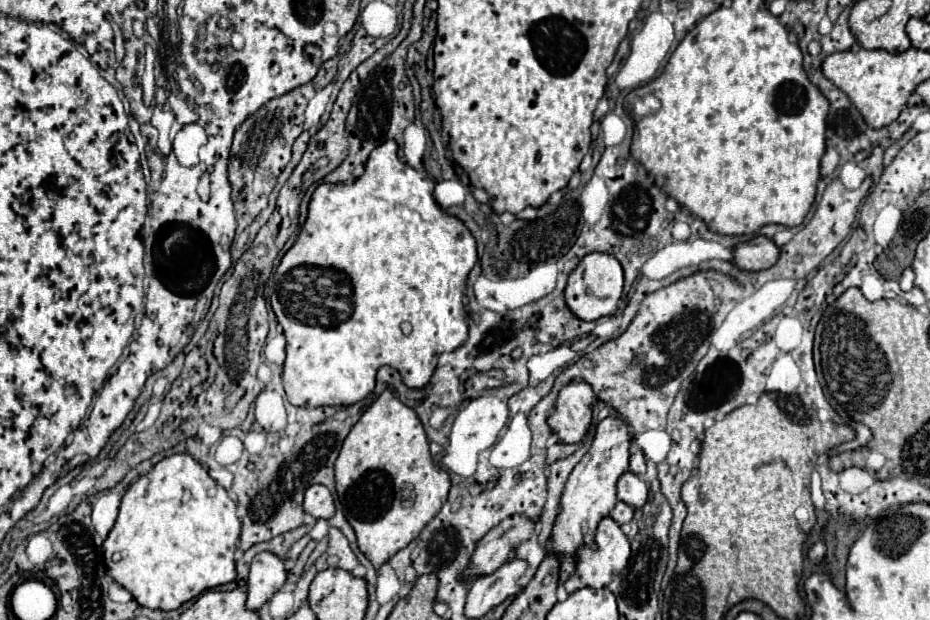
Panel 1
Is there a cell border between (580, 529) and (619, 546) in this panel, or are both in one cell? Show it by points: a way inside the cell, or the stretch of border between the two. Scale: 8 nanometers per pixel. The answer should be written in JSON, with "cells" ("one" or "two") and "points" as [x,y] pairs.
{"cells":"two","points":[[561,584],[570,577],[570,574],[574,573],[576,550],[583,545],[595,547],[594,536],[598,522],[610,515]]}

